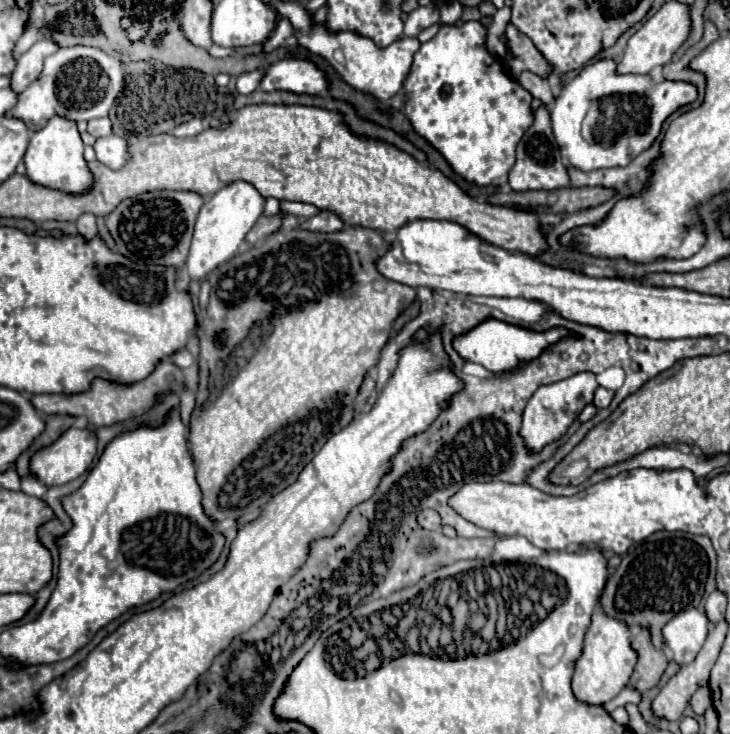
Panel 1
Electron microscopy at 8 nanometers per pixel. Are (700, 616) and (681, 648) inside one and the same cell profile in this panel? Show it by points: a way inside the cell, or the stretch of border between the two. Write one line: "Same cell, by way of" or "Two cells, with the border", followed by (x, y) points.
Same cell, by way of (691, 631)

